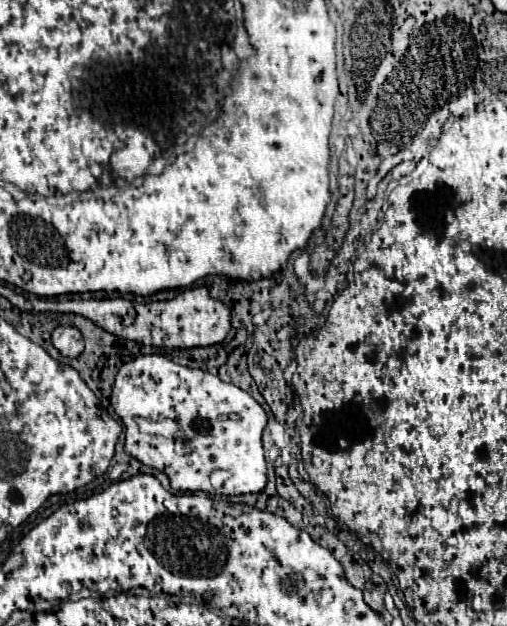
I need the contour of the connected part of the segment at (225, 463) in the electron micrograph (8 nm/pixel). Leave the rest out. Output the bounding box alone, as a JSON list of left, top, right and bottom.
[111,355,267,495]

